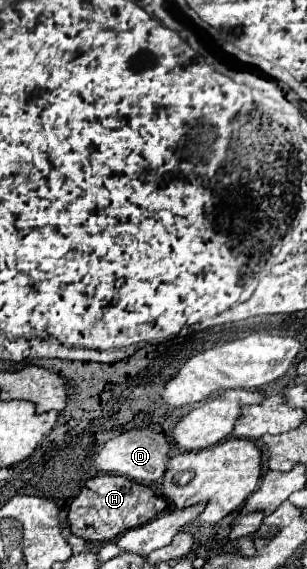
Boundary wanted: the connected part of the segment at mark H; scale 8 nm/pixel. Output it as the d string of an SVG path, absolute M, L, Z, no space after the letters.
M103 474L103 476L95 476L93 480L85 484L79 496L71 502L67 518L69 518L71 534L81 536L85 540L111 542L119 534L147 524L151 518L155 518L165 508L167 508L167 500L157 496L151 486L133 482L125 476Z

